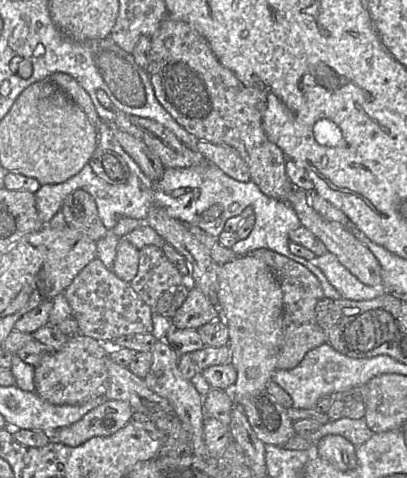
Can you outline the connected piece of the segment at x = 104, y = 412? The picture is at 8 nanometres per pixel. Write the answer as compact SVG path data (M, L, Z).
M106 400L78 422L51 433L59 444L77 447L93 437L115 434L133 419L134 411L126 401Z

